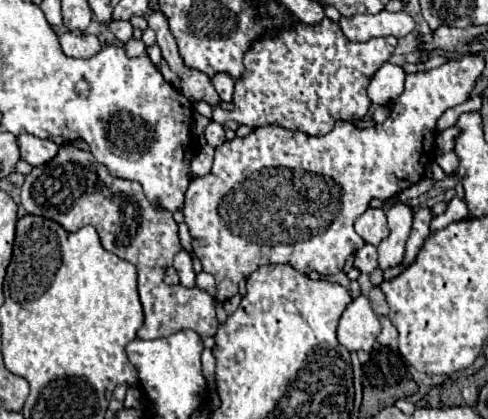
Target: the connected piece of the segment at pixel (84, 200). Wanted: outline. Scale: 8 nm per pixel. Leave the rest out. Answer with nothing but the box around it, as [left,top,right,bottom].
[20,144,218,340]

